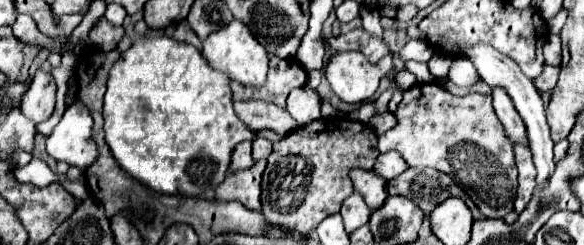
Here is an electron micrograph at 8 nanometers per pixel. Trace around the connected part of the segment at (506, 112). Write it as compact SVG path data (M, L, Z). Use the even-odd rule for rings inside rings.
M501 88L493 90L493 108L507 132L507 138L513 144L523 142L527 146L527 128L523 126L523 120L519 118L519 112L515 110L515 106L505 90L501 90Z

